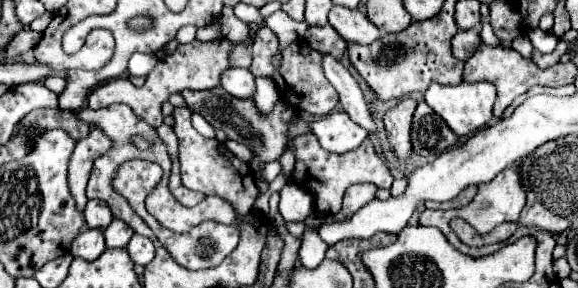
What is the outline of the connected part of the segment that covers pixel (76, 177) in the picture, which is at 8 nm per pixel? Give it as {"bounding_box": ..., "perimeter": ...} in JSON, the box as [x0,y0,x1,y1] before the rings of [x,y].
{"bounding_box":[67,128,113,212],"perimeter":[[[91,128],[89,136],[85,140],[79,140],[73,154],[71,154],[67,178],[69,178],[71,196],[75,198],[75,204],[77,204],[79,212],[83,212],[85,204],[89,202],[87,196],[85,196],[85,186],[89,182],[91,166],[93,166],[95,158],[101,156],[111,146],[113,146],[113,142],[109,138],[105,138],[105,134],[101,134],[101,130]]]}

